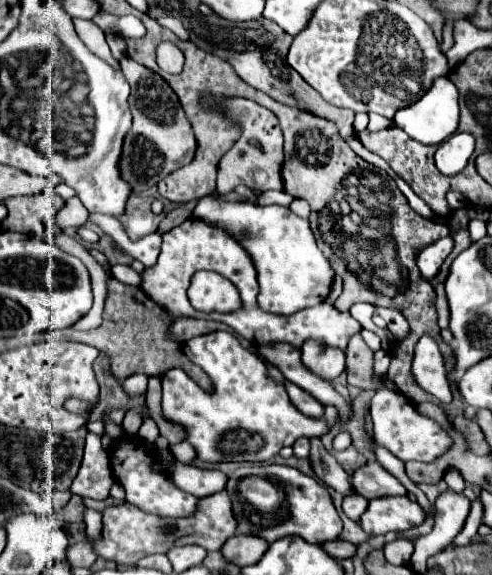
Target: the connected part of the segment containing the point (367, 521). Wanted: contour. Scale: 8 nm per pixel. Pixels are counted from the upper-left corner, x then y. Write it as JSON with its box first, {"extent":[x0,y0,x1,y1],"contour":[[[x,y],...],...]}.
{"extent":[361,496,423,536],"contour":[[[383,496],[369,500],[367,512],[361,516],[361,526],[367,534],[379,536],[387,532],[403,532],[423,524],[423,508],[407,496]]]}

